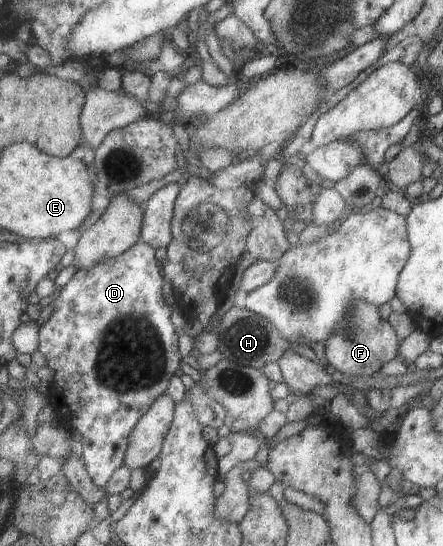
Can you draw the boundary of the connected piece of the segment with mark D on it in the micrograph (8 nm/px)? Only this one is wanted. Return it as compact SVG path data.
M136 242L135 246L132 246L127 252L121 253L118 257L103 261L92 267L92 269L82 268L77 270L72 279L64 287L57 290L56 299L54 300L54 315L39 329L39 350L46 357L47 366L54 373L52 387L49 387L48 402L50 402L49 405L52 406L55 416L54 419L49 419L49 421L56 424L57 427L76 429L81 434L82 457L94 483L101 488L106 488L114 472L125 465L131 433L144 412L166 391L168 380L174 375L174 371L178 369L178 363L180 363L180 353L176 349L176 343L174 345L148 345L148 343L154 343L154 341L156 343L172 343L172 339L176 339L176 330L170 321L170 311L173 309L170 309L166 305L166 301L162 299L162 285L164 283L162 283L162 275L160 275L156 257L154 257L154 248L151 245Z

